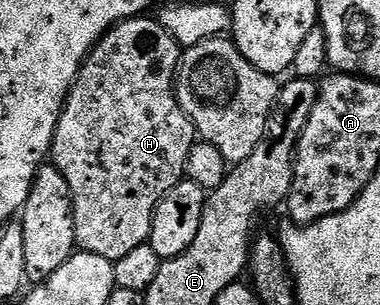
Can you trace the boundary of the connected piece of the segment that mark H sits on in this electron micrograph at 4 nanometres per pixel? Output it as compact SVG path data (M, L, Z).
M136 17L127 19L124 23L116 23L97 46L87 55L83 67L79 71L75 82L71 84L71 91L67 95L67 103L63 107L61 117L57 121L57 129L51 146L50 162L59 170L61 177L69 181L69 193L73 201L75 214L75 246L80 252L105 257L112 261L125 257L137 245L148 242L151 237L151 226L155 216L155 206L179 183L184 182L187 173L189 153L195 148L197 136L195 126L189 116L179 107L179 99L175 95L175 77L179 73L181 48L179 42L159 23L155 17Z

